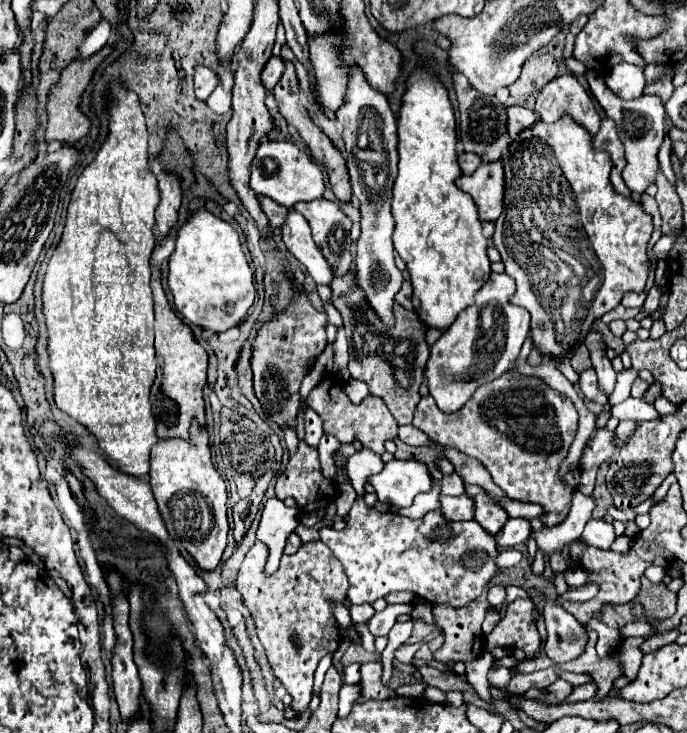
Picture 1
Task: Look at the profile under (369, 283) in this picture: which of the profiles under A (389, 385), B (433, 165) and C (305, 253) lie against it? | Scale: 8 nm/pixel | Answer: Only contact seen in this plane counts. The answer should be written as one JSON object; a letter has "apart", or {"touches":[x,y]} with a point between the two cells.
{"A":{"touches":[372,307]},"B":{"touches":[392,188]},"C":"apart"}

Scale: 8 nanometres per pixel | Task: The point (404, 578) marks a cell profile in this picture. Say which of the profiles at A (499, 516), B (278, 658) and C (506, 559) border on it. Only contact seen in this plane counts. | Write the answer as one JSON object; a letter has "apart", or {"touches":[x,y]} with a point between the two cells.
{"A":{"touches":[483,528]},"B":{"touches":[342,566]},"C":{"touches":[495,560]}}

